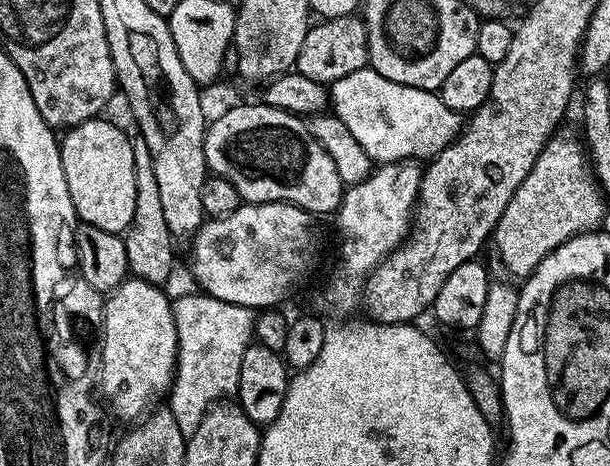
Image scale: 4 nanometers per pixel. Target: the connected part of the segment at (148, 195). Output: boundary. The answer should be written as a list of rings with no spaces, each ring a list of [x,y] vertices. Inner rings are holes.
[[[141,137],[133,142],[133,177],[137,181],[137,205],[133,209],[133,221],[125,232],[127,266],[134,278],[163,285],[175,267],[176,244],[169,233],[169,225],[165,225],[161,192],[157,189],[157,176],[153,173],[153,156]]]

